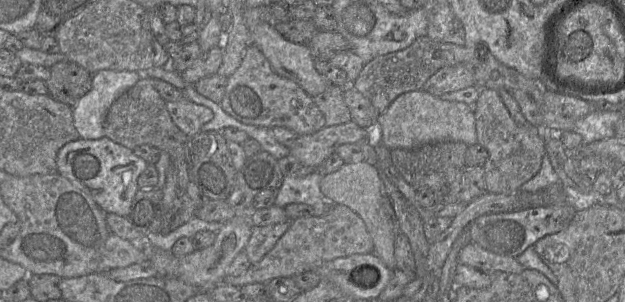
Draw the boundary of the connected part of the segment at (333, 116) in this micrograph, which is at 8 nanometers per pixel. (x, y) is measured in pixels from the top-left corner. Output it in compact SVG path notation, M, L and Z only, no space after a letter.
M330 85L323 93L313 97L315 104L325 117L325 127L351 121L349 108L344 101L344 89Z

